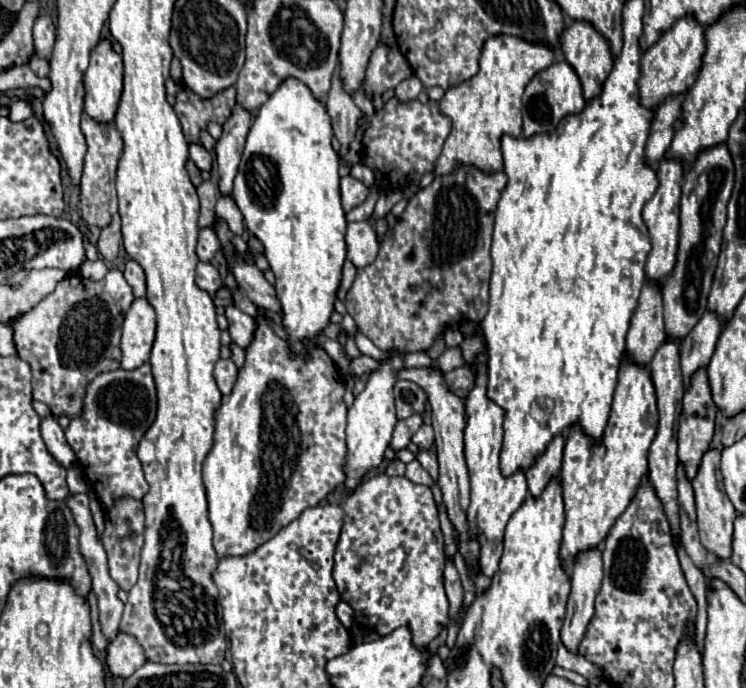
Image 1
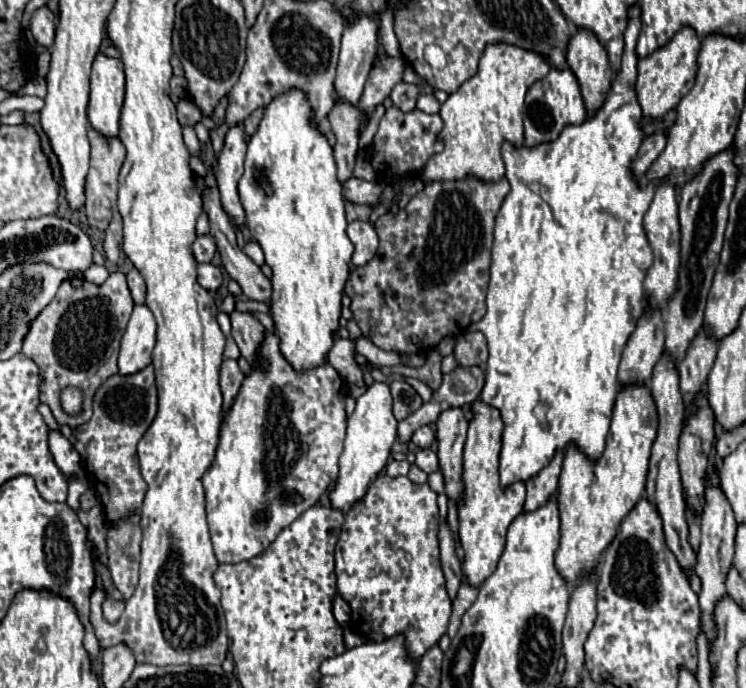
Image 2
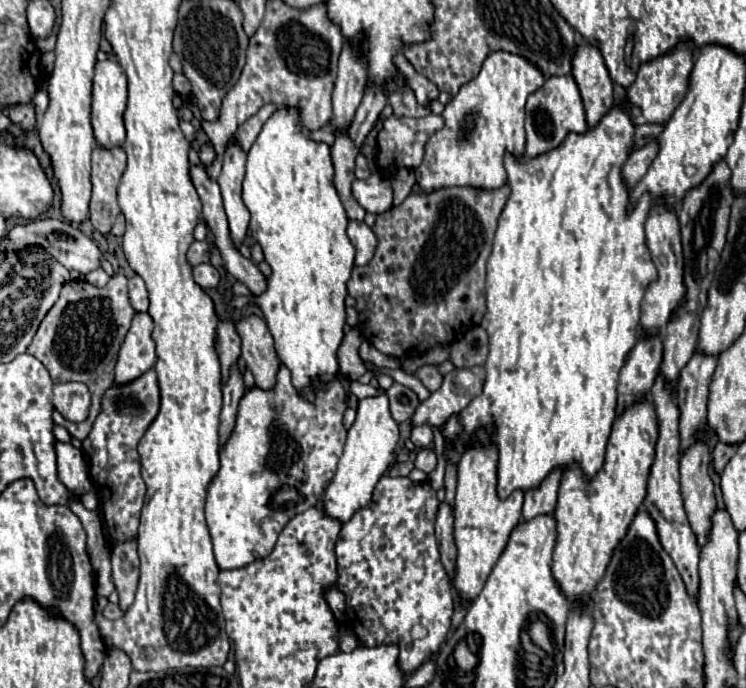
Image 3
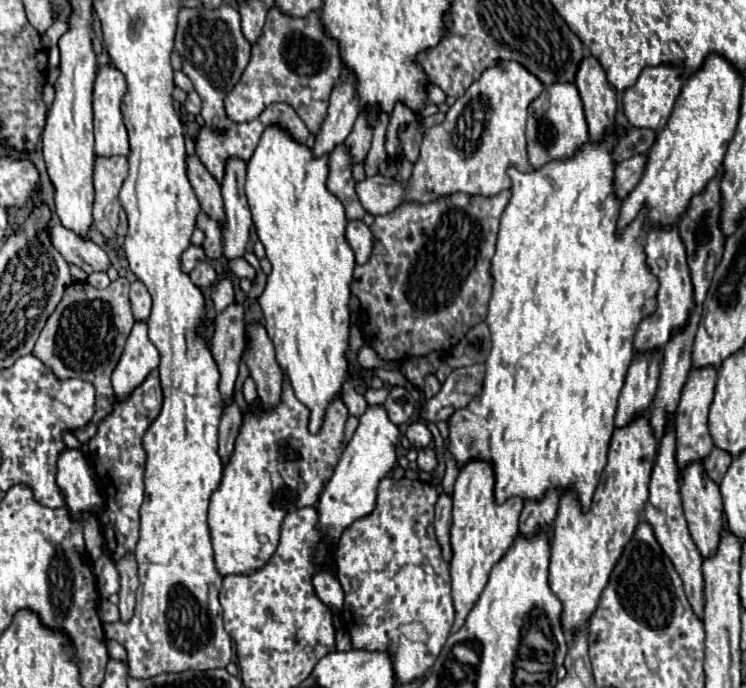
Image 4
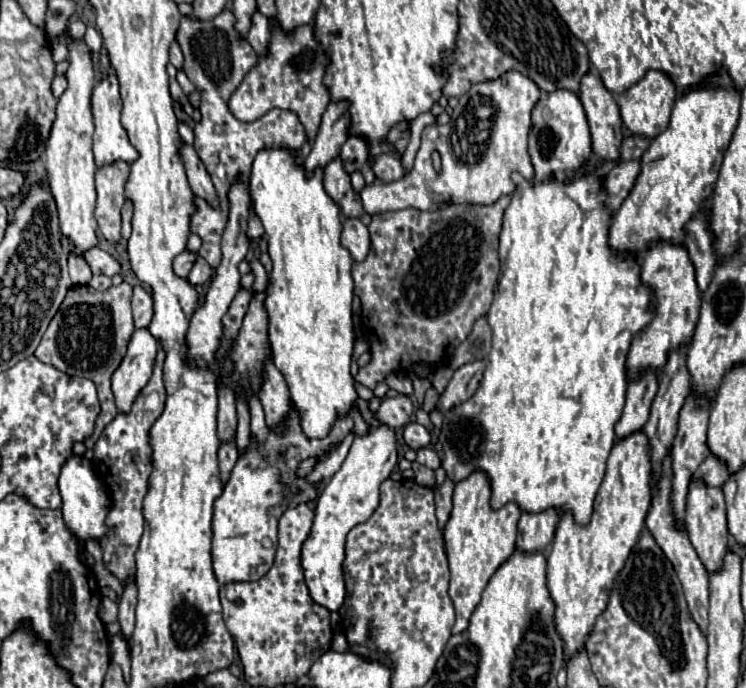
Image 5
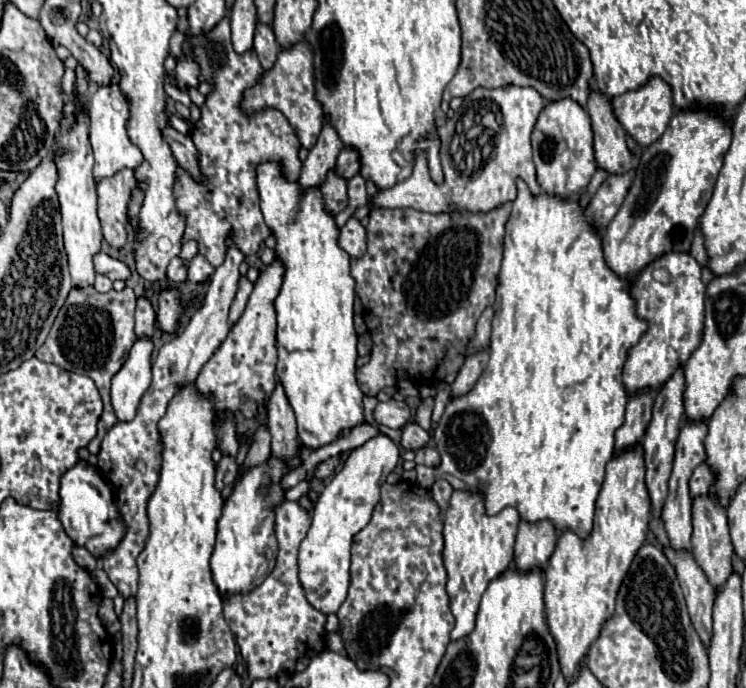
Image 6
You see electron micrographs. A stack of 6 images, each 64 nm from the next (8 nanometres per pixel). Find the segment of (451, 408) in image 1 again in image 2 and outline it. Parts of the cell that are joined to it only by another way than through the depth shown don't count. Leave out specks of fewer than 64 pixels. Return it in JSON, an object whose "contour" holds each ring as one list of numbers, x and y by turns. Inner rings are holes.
{"contour":[[452,408,440,414,436,422,436,436,438,436,438,458,440,470,446,480,446,494,448,498,458,500,462,494,462,448,466,440,468,420,464,418,462,408]]}

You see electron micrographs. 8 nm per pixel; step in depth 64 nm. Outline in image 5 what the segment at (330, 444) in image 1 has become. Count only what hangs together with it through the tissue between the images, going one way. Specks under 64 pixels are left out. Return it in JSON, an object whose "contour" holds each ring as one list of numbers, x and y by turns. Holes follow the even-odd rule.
{"contour":[[292,410,290,418,286,420,284,436,270,432,262,446,250,444,248,452,238,458,230,482,224,486,222,496,216,500,212,518,212,568,216,580,222,586,234,582,256,582,272,568,278,548,278,518,286,508,316,498,314,486,310,486,304,478,296,480,294,470,298,468,300,460,308,456,318,456,318,460,324,460,328,456,330,444,344,440,346,434,352,432,352,426,354,424,350,416,340,416,328,438,308,440,300,428,298,412]]}

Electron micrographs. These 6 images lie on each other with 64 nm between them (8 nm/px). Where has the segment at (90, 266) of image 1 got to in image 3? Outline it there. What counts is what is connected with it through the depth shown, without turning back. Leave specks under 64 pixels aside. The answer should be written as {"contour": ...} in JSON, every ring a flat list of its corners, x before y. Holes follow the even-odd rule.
{"contour":[[98,268,98,270,92,270,92,272,88,272,86,274,86,282,90,282,90,284,94,284,94,286,98,286,98,288,102,288,104,284,108,284,108,274,102,270,102,268]]}

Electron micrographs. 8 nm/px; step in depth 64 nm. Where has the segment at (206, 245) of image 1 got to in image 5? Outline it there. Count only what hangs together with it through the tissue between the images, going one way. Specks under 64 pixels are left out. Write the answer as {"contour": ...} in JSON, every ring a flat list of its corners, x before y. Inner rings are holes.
{"contour":[[182,252,182,254,178,254,178,256,174,258,174,262,172,262,174,274,180,276,180,278,186,278,196,258,198,258,198,254,192,254,192,252]]}

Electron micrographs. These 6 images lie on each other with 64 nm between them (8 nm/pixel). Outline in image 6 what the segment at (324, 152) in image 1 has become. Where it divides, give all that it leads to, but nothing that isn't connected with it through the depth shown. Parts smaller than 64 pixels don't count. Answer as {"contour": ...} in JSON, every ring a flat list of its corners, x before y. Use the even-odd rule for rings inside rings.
{"contour":[[262,164,258,170,258,190,260,190,260,208,266,224,274,230,276,236,276,254,282,256,286,264,284,284,280,294,274,300,278,314,278,366,276,376,288,396,288,402,296,414,298,438,300,444,314,452,322,446,336,442,342,430,352,430,358,424,364,424,364,404,362,390,356,382,356,344,358,336,354,330,354,280,350,276,350,256,338,246,338,228,334,218,328,216,322,208,320,190,310,190,298,194,298,182,286,182,278,164]]}

